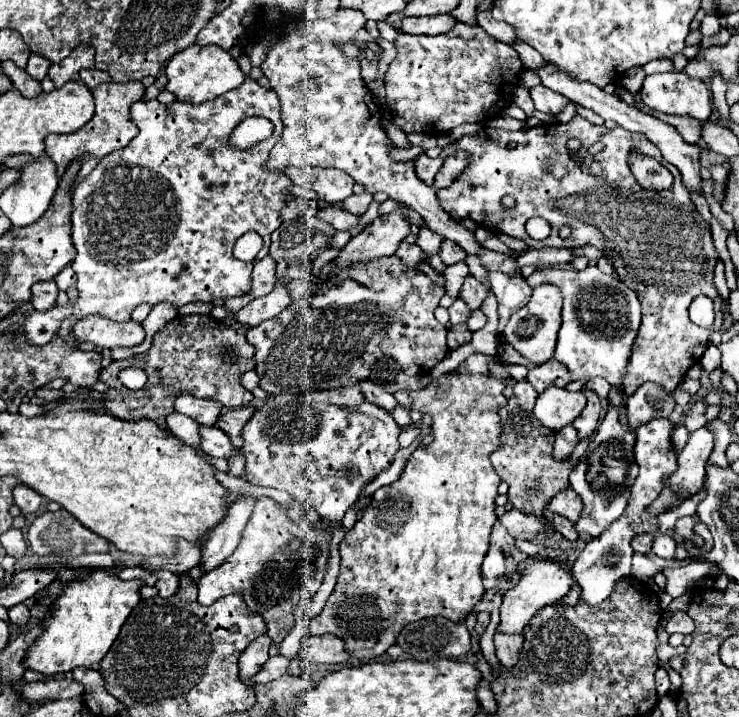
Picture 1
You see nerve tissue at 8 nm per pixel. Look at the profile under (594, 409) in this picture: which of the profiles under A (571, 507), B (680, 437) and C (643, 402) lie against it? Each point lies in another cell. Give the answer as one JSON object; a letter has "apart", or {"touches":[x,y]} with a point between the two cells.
{"A":"apart","B":"apart","C":"apart"}

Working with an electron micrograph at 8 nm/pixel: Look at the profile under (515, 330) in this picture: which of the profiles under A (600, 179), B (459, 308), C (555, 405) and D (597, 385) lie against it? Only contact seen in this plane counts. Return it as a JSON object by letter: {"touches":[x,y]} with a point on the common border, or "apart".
{"A":"apart","B":"apart","C":"apart","D":"apart"}

